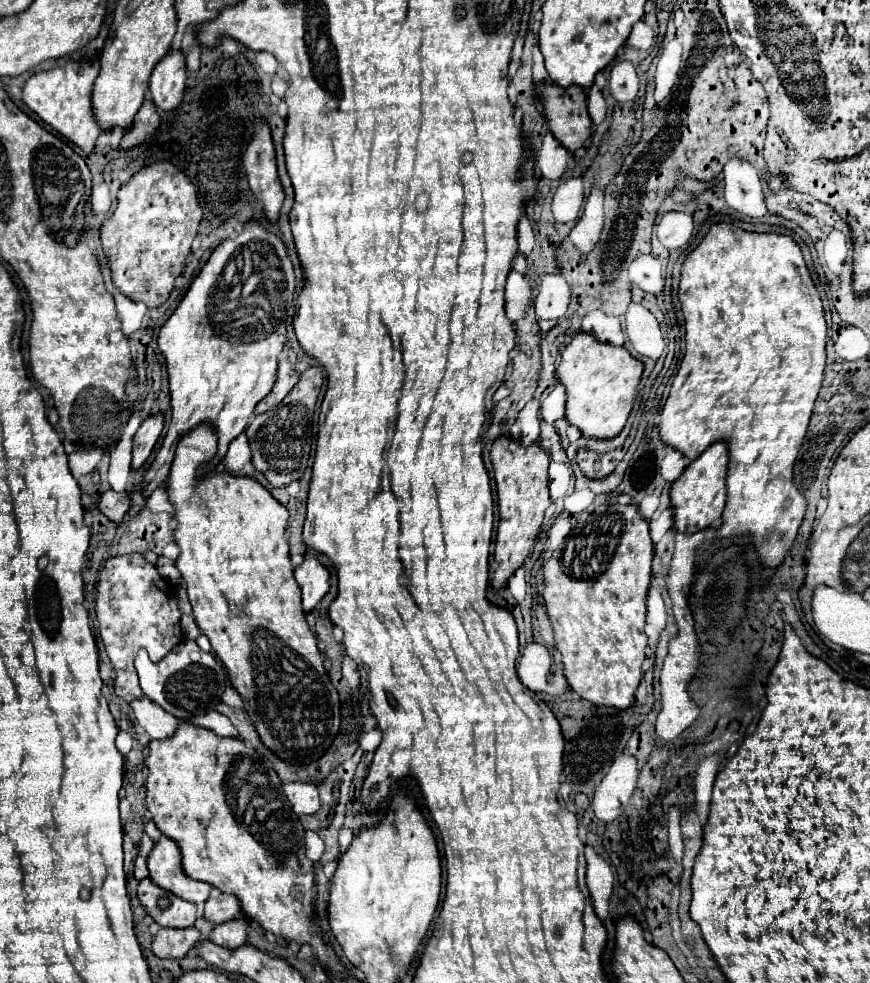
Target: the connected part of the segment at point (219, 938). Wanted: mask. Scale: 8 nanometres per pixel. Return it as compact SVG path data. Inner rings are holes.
M234 919L234 921L226 921L222 925L216 925L214 931L210 933L210 941L228 949L236 949L246 945L248 941L248 919Z

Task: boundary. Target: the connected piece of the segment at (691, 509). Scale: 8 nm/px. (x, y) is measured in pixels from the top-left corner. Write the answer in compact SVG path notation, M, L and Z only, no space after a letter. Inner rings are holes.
M726 441L712 443L700 457L696 457L686 471L672 483L670 499L674 507L674 527L680 533L696 533L712 525L724 511L726 501L726 473L728 473L728 447Z

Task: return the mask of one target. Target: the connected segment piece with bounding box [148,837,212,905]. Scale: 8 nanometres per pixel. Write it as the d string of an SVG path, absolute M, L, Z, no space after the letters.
M162 837L154 845L154 849L148 857L148 871L150 871L150 879L156 885L172 891L174 895L178 895L190 903L202 905L202 903L206 903L206 899L212 893L210 883L196 881L184 873L180 847L170 837Z

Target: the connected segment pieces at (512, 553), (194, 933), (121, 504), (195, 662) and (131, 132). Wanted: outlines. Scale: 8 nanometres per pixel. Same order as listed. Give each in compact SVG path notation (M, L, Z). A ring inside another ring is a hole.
M498 437L492 443L492 465L494 465L494 479L498 491L498 511L500 523L496 533L496 549L494 561L496 571L492 575L492 587L500 589L512 577L512 573L526 561L528 553L534 547L534 539L540 531L544 521L544 513L550 507L550 493L548 493L548 453L538 445L522 445L512 437Z
M196 927L188 929L160 929L154 937L152 951L162 959L180 959L200 941L200 931Z
M110 489L110 491L102 493L102 497L98 501L98 507L108 519L112 519L114 523L122 523L126 513L132 507L132 501L130 501L128 493L116 493L116 491Z
M190 639L180 641L160 661L150 661L148 653L140 651L136 657L136 673L140 677L140 687L144 695L180 721L190 721L192 717L216 709L226 689L226 671L222 663L212 653L202 651Z
M146 99L140 111L136 113L132 127L126 129L120 147L128 149L134 145L140 145L148 135L152 135L158 129L158 125L160 125L160 117L156 113L156 105L152 103L152 99Z

